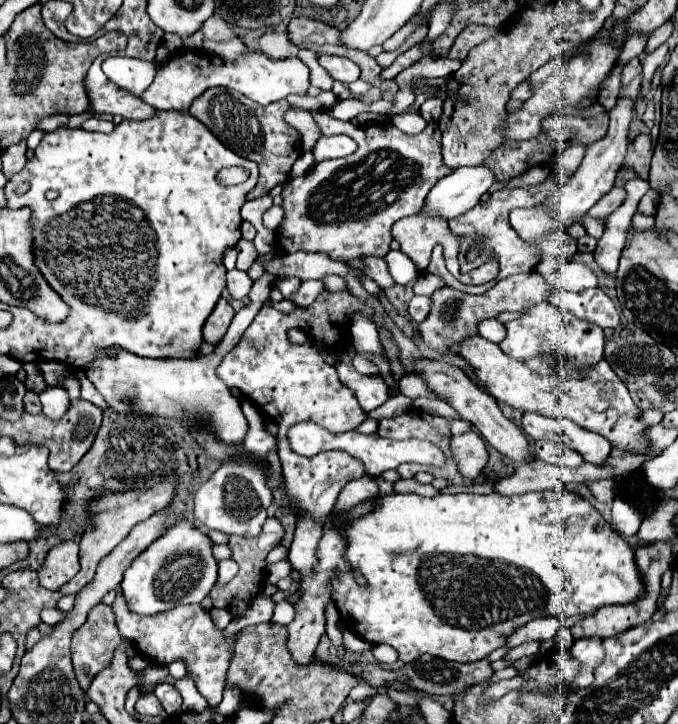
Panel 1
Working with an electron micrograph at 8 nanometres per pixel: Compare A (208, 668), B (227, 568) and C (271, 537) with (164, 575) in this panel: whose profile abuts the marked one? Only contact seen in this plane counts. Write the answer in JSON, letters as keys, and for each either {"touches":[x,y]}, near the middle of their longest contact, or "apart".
{"A":{"touches":[155,613]},"B":{"touches":[217,571]},"C":{"touches":[212,588]}}

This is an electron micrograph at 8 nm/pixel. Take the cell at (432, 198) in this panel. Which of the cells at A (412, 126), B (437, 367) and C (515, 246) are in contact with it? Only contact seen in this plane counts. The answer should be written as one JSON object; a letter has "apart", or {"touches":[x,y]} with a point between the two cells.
{"A":"apart","B":"apart","C":{"touches":[466,212]}}

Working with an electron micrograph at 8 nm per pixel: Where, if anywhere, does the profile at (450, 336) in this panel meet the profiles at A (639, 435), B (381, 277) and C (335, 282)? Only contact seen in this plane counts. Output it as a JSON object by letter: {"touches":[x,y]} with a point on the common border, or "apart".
{"A":{"touches":[466,340]},"B":"apart","C":"apart"}

